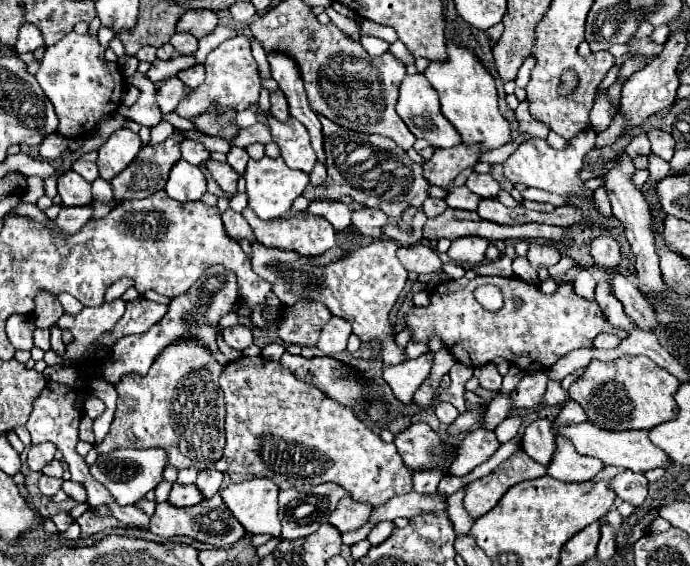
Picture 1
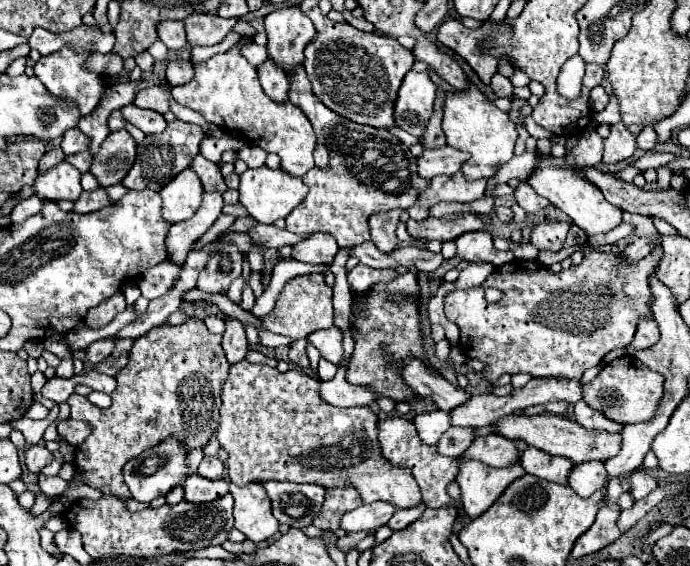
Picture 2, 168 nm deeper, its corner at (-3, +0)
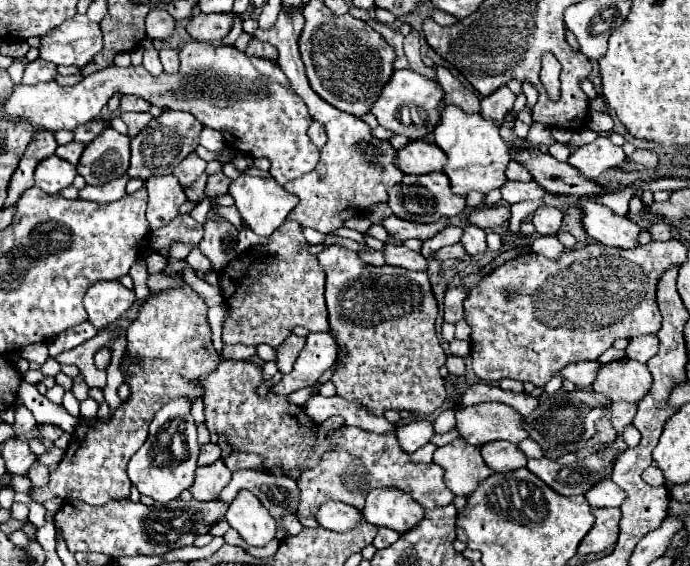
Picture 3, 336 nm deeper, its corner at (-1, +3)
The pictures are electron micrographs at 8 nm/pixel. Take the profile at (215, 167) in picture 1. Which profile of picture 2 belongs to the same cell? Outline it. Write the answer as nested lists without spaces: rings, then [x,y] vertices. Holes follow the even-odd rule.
[[[197,154],[197,156],[193,158],[193,162],[191,162],[191,170],[199,176],[199,180],[201,180],[205,192],[211,192],[211,190],[225,192],[225,190],[227,190],[219,166],[217,166],[215,162],[205,160],[201,154]]]

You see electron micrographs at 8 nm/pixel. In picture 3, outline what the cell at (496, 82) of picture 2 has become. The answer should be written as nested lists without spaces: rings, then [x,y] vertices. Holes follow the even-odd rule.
[[[499,87],[497,91],[493,91],[489,97],[481,99],[481,115],[487,119],[493,119],[501,125],[503,115],[513,107],[515,103],[515,93],[509,87]]]

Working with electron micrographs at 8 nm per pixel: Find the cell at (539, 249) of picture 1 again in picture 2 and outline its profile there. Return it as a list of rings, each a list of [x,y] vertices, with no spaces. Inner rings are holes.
[[[541,222],[531,232],[531,242],[539,250],[561,250],[565,236],[569,232],[569,222]]]

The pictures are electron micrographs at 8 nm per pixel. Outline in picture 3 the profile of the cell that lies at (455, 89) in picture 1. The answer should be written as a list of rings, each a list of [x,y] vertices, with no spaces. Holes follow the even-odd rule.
[[[447,105],[441,113],[441,123],[435,127],[435,145],[439,145],[445,155],[449,157],[449,163],[445,165],[445,173],[451,179],[451,189],[457,195],[467,195],[469,191],[481,191],[489,193],[495,187],[503,187],[505,179],[505,167],[511,161],[511,153],[507,143],[499,137],[499,125],[493,125],[493,121],[481,117],[481,113],[465,113],[463,109],[457,109],[457,105]]]

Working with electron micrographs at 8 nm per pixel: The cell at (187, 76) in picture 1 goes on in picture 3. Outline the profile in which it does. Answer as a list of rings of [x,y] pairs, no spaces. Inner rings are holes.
[[[161,49],[159,51],[159,59],[163,63],[165,73],[169,73],[169,75],[177,73],[177,69],[179,69],[179,53],[177,51],[173,51],[173,49]]]

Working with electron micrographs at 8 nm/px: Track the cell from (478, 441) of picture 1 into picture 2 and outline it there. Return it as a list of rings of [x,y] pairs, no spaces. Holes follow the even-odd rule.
[[[495,434],[475,438],[473,444],[467,448],[465,456],[467,460],[479,460],[493,468],[505,468],[519,462],[517,446],[511,440]]]

